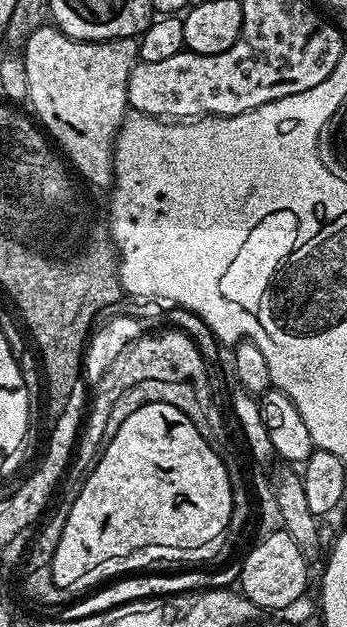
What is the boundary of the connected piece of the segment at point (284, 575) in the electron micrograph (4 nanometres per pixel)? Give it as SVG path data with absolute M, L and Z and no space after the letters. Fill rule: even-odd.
M284 530L262 536L259 541L250 553L240 560L240 591L252 601L255 609L290 608L306 592L311 565L301 554L296 542L292 542L292 538Z

